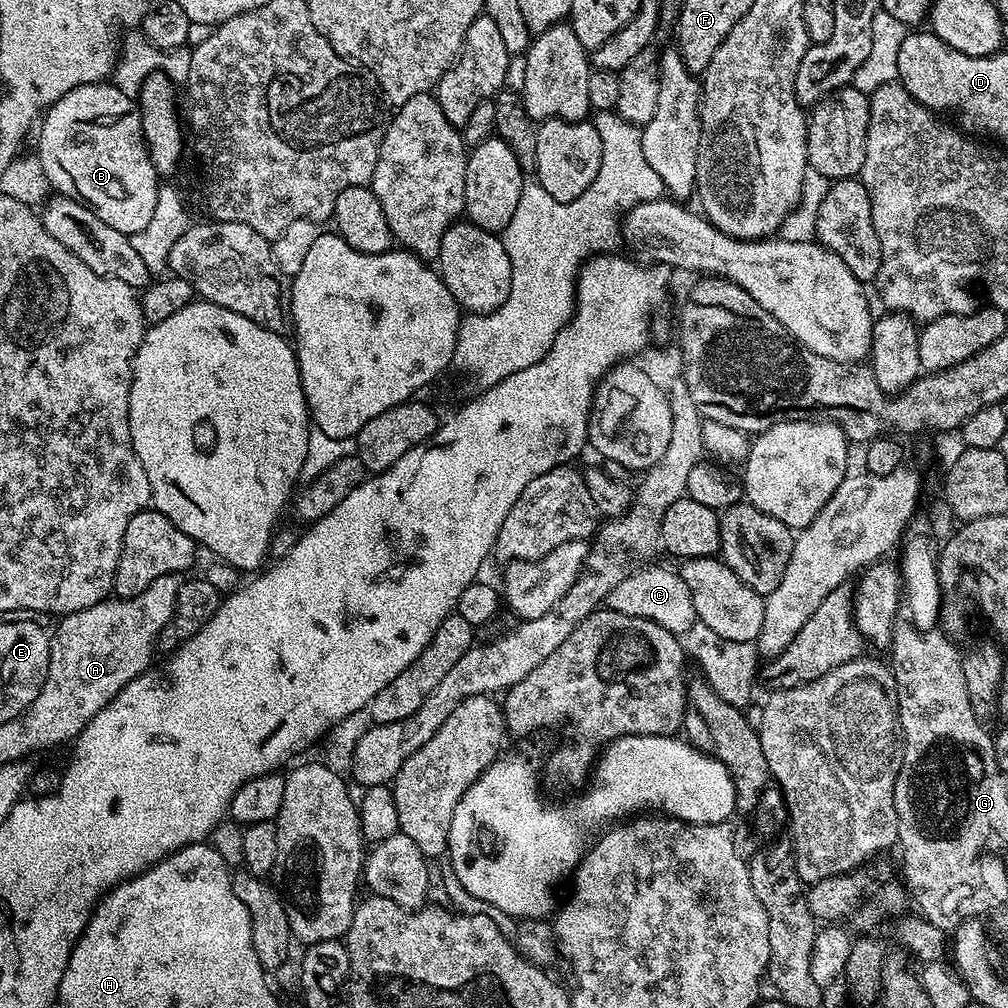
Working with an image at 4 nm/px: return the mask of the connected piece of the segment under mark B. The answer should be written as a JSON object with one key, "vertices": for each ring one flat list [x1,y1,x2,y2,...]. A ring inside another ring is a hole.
{"vertices":[[112,82,83,84,70,90,70,94,62,94,58,102,51,104,39,128,38,155,42,170,46,170,49,185,59,195,80,201,91,212,98,214,102,222,114,226,114,230,122,230,122,234,130,237,150,224,162,184,150,162,140,110,133,97,122,94,122,90]]}

